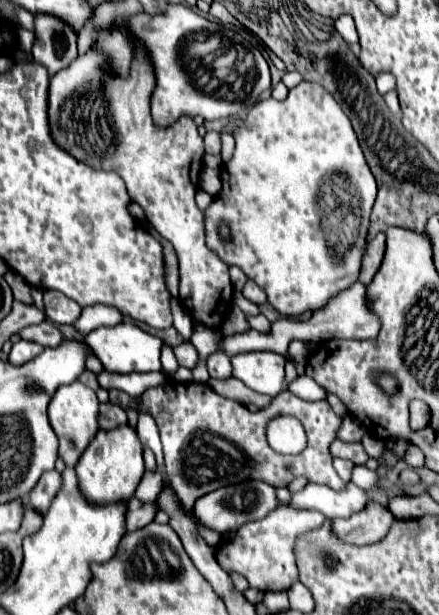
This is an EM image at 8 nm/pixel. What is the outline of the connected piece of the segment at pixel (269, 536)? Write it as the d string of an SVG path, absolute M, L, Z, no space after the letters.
M278 507L270 517L262 521L252 521L242 525L232 539L220 543L216 547L216 561L226 573L240 573L248 579L250 587L258 591L286 591L296 579L296 557L294 557L294 541L298 535L318 529L326 517L318 511L308 509L292 509L292 507Z

